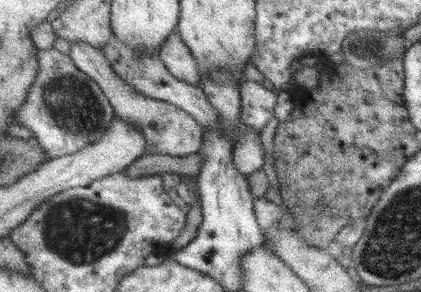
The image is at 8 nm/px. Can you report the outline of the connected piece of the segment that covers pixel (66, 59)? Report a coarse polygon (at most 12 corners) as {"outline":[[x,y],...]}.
{"outline":[[39,49],[17,121],[51,159],[103,139],[118,113],[72,54]]}

